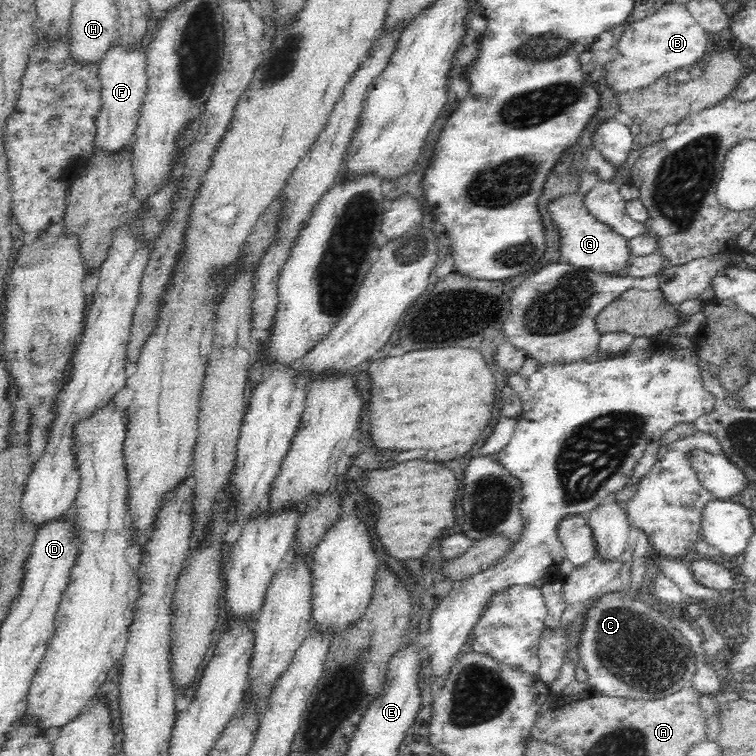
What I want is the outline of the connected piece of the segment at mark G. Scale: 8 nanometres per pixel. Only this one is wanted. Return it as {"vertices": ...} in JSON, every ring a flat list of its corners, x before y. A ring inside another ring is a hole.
{"vertices":[[578,190,576,194,562,196,548,206,554,223,562,231,561,256,576,267,588,268,612,277,626,277,632,256,629,240,588,212,584,204,584,194,582,190]]}

